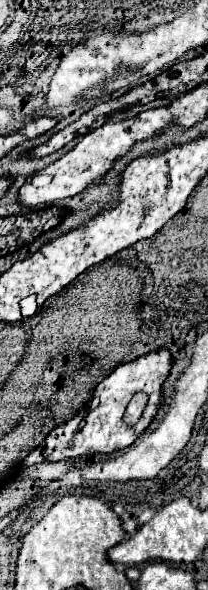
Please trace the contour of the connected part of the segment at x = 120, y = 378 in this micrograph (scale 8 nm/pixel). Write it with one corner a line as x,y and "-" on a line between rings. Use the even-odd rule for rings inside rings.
162,349
158,353
150,353
146,357
140,357
136,361
124,363
116,367
104,381
100,381
94,389
92,399
86,403
84,409
80,409
70,421
58,425
52,429
46,437
46,449
50,455
46,461
64,461
64,459
74,459
82,455
100,455
100,453
112,453
116,449
124,449
136,441
136,437
150,425
154,419
158,407
160,407
160,393
162,393
162,383
166,381
168,373
172,367
172,355
170,351
-
136,391
148,393
148,403
146,409
136,423
136,427
128,427
122,417
126,411
126,405
134,397

